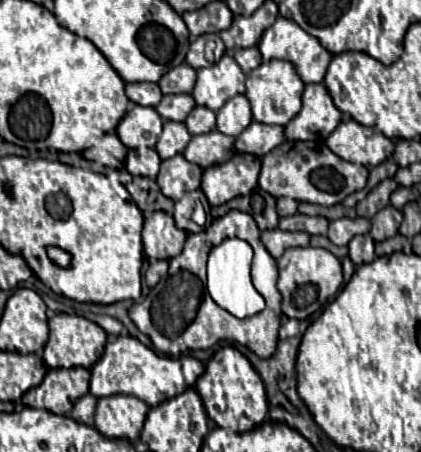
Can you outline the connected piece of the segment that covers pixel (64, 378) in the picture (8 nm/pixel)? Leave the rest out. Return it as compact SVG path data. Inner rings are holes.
M85 367L49 369L37 389L23 395L23 403L33 409L47 409L55 415L71 411L73 403L89 393L89 371Z

